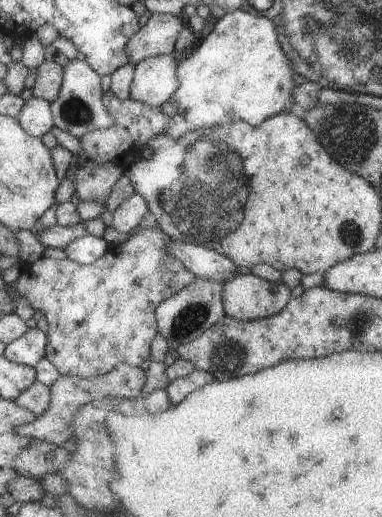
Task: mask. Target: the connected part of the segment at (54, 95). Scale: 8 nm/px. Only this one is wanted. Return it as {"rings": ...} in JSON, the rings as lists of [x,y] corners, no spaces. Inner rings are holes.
{"rings":[[[47,60],[37,71],[37,83],[33,95],[55,103],[62,94],[66,80],[66,67],[60,63]]]}

